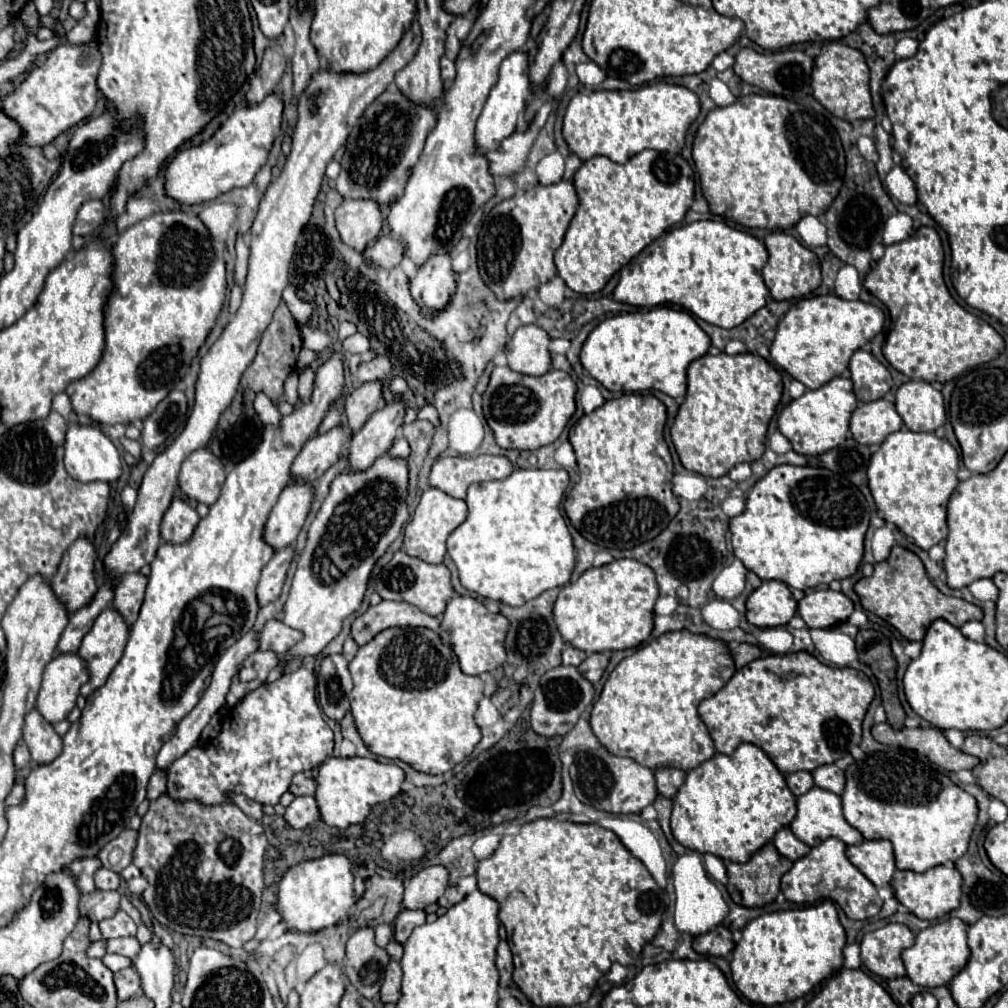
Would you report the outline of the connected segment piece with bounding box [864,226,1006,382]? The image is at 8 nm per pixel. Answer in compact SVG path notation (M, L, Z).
M922 226L914 232L914 236L886 246L886 254L878 260L876 268L872 268L866 274L866 280L864 280L864 286L868 288L868 292L874 294L890 312L892 330L886 338L882 352L896 370L900 370L912 380L924 380L924 382L954 380L964 370L994 360L1006 346L1004 338L988 322L964 310L950 296L946 282L942 278L942 266L944 266L944 250L942 250L938 232L930 226Z

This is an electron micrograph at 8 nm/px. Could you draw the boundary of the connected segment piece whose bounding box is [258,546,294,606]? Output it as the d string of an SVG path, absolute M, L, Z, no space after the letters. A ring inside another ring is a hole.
M286 546L278 550L274 558L262 568L262 578L258 584L260 606L266 606L266 602L274 602L280 596L292 560L294 560L294 546Z

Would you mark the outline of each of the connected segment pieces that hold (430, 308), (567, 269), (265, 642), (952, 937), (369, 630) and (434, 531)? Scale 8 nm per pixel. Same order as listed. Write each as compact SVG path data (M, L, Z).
M432 254L410 282L412 298L428 314L440 312L454 296L456 278L452 270L452 258L448 254Z
M642 150L626 164L616 164L606 156L594 156L582 164L574 176L574 186L580 198L576 216L566 230L562 246L556 250L554 262L558 276L580 294L592 294L606 286L606 282L626 266L636 254L640 254L650 242L662 236L668 228L682 222L688 208L694 202L694 172L680 154Z
M274 620L266 622L266 626L260 630L260 650L272 650L278 654L288 652L298 640L302 638L300 630L288 628L284 622Z
M946 918L944 922L938 922L922 930L916 936L914 946L902 952L908 978L922 988L936 988L936 986L948 984L966 966L970 958L966 930L968 930L968 924L964 924L960 918Z
M382 600L376 606L370 606L362 616L358 616L352 624L352 638L358 646L370 642L378 632L392 626L424 626L434 632L440 630L440 620L424 614L416 606L408 602L392 602Z
M438 488L426 490L420 498L420 504L416 506L412 520L404 528L404 552L424 562L440 564L446 554L446 538L466 520L466 516L468 516L468 506L464 500L452 498Z

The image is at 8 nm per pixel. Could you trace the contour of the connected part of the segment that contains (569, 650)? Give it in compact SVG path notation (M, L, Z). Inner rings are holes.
M566 646L564 648L564 652L562 652L562 664L572 664L572 666L578 666L580 662L584 662L586 660L586 652L582 652L582 650L576 650L576 648L572 648L572 646Z

